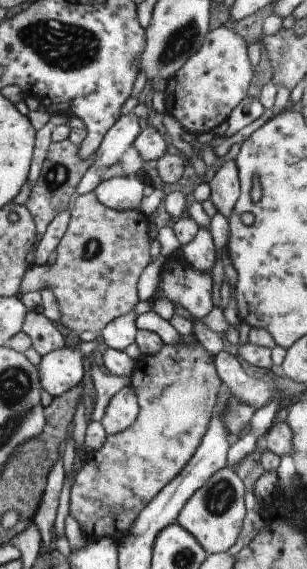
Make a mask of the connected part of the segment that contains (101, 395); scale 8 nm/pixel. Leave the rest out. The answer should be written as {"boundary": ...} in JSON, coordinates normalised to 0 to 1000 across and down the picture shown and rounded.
{"boundary":[[[306,638],[293,641],[290,652],[296,670],[309,684],[309,701],[303,721],[293,722],[293,736],[300,740],[326,740],[336,733],[336,724],[355,701],[407,678],[423,677],[423,664],[417,663],[375,663],[371,659],[349,659],[336,656],[319,643]]]}

